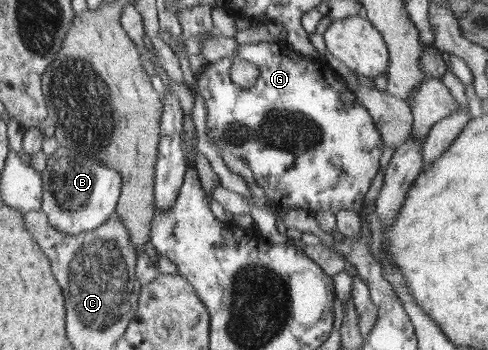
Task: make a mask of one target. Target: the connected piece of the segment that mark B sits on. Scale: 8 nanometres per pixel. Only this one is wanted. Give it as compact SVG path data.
M58 147L52 155L47 155L46 162L47 170L40 173L43 182L41 211L57 232L79 236L99 228L115 213L122 186L117 170L67 147Z

